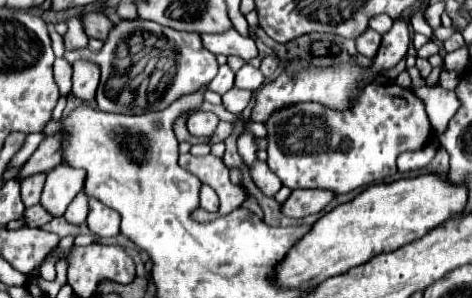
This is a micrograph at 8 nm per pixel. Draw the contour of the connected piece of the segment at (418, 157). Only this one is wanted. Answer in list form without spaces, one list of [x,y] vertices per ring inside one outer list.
[[[427,144],[425,148],[417,150],[417,152],[403,152],[399,158],[397,158],[397,168],[399,172],[415,172],[415,170],[421,170],[425,166],[431,164],[431,160],[435,158],[437,154],[437,148],[433,144]]]

